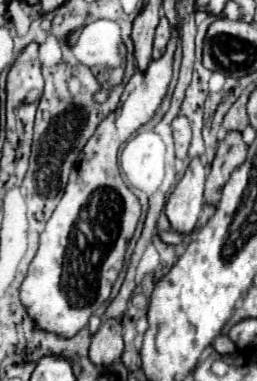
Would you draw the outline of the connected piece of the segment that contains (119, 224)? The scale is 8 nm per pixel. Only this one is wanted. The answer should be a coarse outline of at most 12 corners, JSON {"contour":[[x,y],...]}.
{"contour":[[180,26],[72,168],[20,286],[74,336],[110,296],[142,212],[118,148],[172,80]]}

